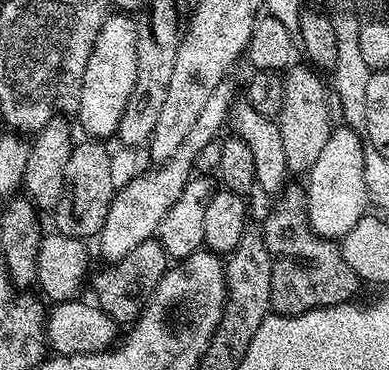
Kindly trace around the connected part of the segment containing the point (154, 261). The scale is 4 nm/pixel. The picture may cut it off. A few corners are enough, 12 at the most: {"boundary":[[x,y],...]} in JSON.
{"boundary":[[159,239],[90,280],[95,303],[128,326],[168,271]]}

